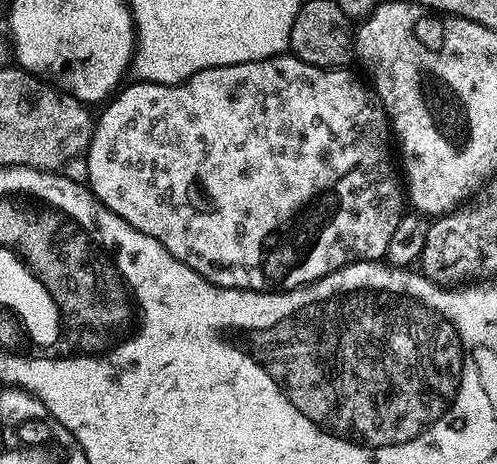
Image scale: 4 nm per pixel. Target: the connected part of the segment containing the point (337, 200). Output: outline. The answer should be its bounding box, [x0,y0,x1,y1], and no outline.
[85,55,404,293]

